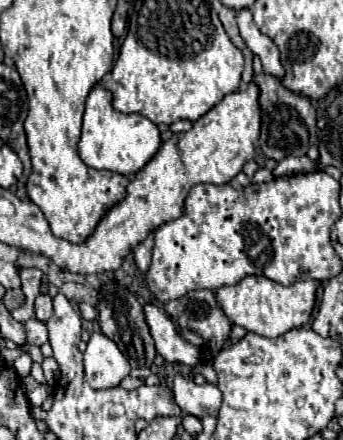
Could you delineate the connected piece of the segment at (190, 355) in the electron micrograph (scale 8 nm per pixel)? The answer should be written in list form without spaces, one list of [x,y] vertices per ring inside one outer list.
[[[143,304],[143,312],[145,312],[147,326],[151,330],[151,336],[155,340],[155,348],[165,358],[165,362],[179,362],[195,368],[201,360],[199,358],[201,350],[195,344],[185,342],[179,336],[179,330],[171,322],[171,318],[163,310],[159,310],[155,304]]]

